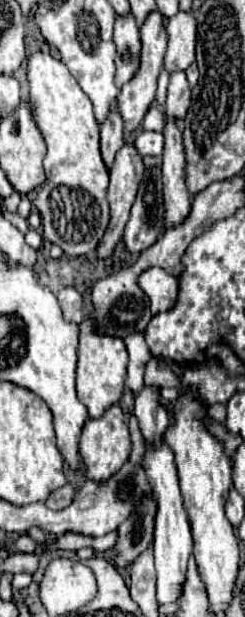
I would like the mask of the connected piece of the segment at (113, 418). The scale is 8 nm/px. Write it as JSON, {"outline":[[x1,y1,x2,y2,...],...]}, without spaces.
{"outline":[[113,406,105,412,103,418,99,420,87,420,83,426,83,434,79,438,79,454,85,464,85,478,93,482,105,482,109,480,119,468,127,462,131,452,131,438,129,438,129,428,125,424,123,412,119,406]]}

